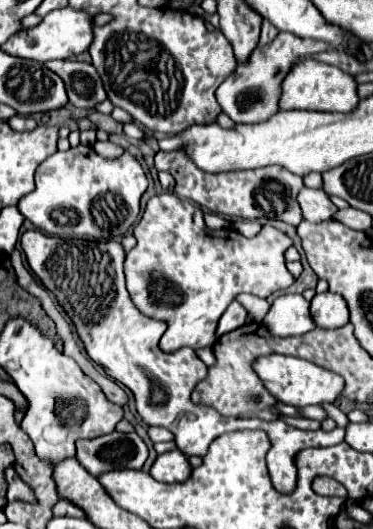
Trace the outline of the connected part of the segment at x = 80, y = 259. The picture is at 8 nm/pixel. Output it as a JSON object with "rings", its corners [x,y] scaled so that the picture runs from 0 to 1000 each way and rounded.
{"rings":[[[78,435],[56,446],[56,469],[72,484],[83,510],[153,560],[158,575],[196,605],[233,669],[287,699],[287,711],[298,711],[308,722],[340,730],[357,741],[367,779],[394,805],[437,805],[453,817],[464,817],[464,832],[496,862],[550,862],[560,839],[603,817],[705,813],[716,817],[727,836],[713,875],[732,919],[748,930],[786,930],[796,896],[796,885],[786,877],[791,858],[807,847],[866,847],[920,836],[920,809],[898,809],[893,817],[834,817],[775,805],[759,794],[710,798],[689,790],[603,790],[576,771],[517,764],[512,737],[528,722],[539,722],[555,711],[555,692],[507,658],[485,658],[464,669],[442,669],[426,662],[426,639],[437,635],[448,612],[394,601],[351,571],[330,522],[335,473],[319,457],[147,450],[121,446],[105,435]]]}

